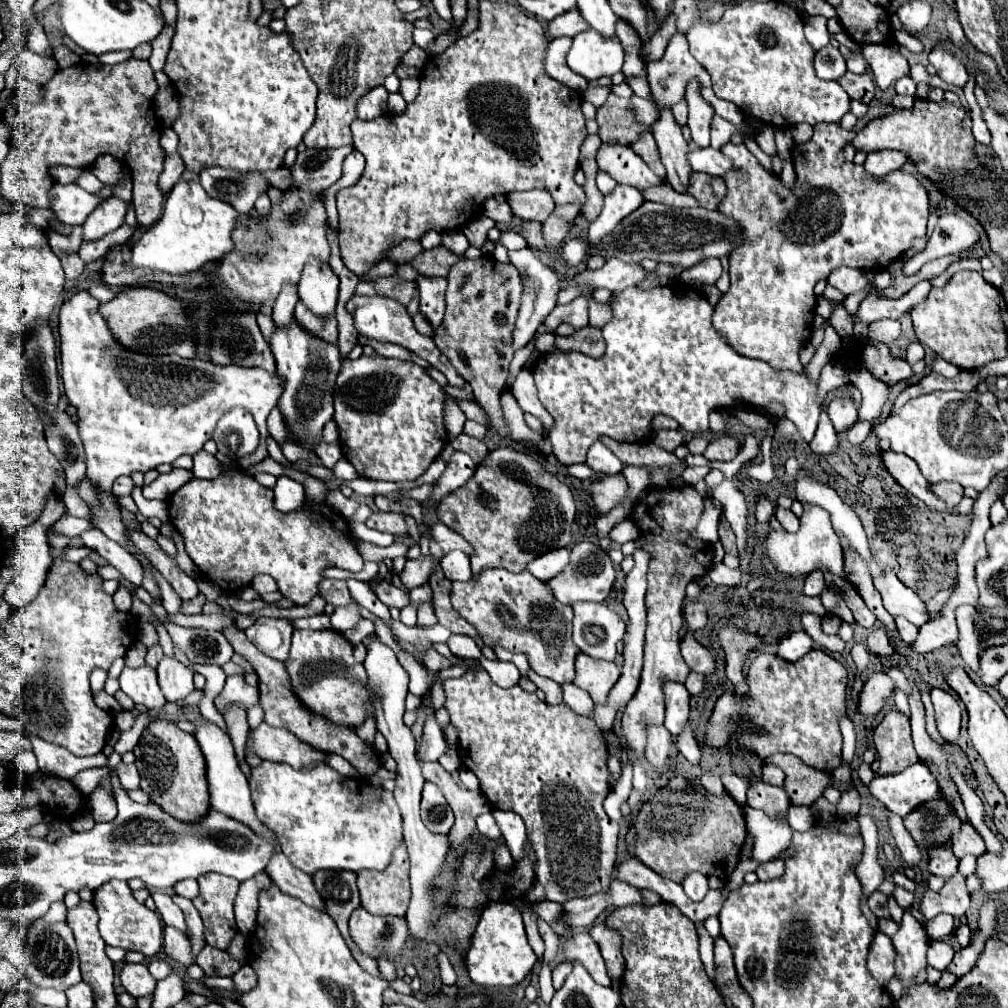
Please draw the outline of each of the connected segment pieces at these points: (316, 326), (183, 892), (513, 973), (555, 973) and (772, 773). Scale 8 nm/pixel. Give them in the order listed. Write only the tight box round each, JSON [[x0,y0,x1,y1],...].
[[294,300,338,344],[174,878,198,900],[466,902,536,986],[552,962,572,990],[762,766,785,787]]

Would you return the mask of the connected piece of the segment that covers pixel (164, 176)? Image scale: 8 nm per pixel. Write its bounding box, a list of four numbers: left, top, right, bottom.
[160,154,185,192]

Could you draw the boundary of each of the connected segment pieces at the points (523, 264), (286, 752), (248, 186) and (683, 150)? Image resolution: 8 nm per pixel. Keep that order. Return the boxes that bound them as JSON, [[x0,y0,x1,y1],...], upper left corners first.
[[508,248,558,350],[250,722,326,770],[200,166,270,214],[652,108,690,194]]

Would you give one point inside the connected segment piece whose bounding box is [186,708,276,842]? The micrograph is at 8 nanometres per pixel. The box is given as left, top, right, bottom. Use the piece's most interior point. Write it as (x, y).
(229, 793)

